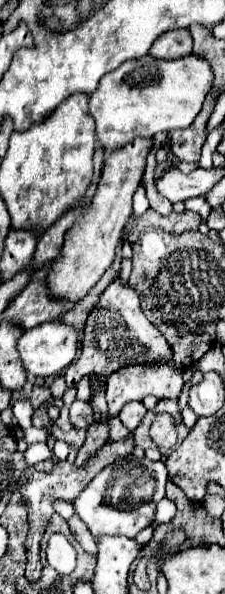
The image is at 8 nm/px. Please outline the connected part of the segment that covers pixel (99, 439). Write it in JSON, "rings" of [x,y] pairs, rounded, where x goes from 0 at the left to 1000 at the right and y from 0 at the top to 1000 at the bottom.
{"rings":[[[418,712],[382,726],[382,742],[356,753],[356,773],[391,773],[409,763],[427,763],[462,746],[480,742],[480,712]]]}

